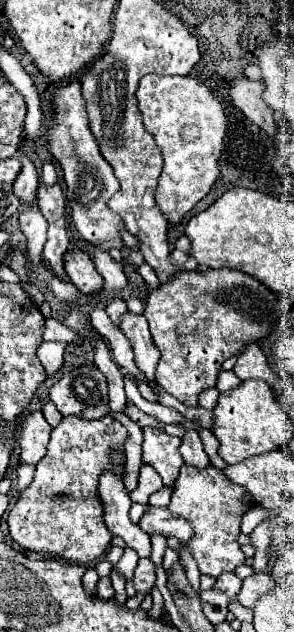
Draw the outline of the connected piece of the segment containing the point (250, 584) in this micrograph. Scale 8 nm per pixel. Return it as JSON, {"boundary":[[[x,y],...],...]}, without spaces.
{"boundary":[[[261,573],[261,575],[251,575],[243,581],[243,587],[237,595],[237,601],[243,605],[243,607],[253,607],[255,601],[265,595],[267,591],[271,591],[273,587],[273,577],[267,575],[267,573]]]}

